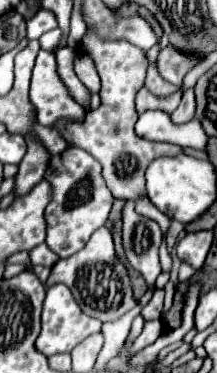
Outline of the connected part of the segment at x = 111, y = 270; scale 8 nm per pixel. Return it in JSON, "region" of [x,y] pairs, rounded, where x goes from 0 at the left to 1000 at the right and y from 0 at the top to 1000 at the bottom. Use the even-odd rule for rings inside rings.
{"region":[[[498,609],[442,614],[424,625],[415,646],[387,657],[387,668],[369,668],[359,678],[341,678],[313,694],[276,694],[240,716],[240,737],[212,759],[212,769],[249,764],[249,759],[295,759],[332,780],[369,828],[396,845],[461,855],[470,866],[562,850],[590,828],[627,823],[627,812],[636,812],[636,807],[618,807],[618,780],[599,764],[590,727],[525,678],[525,646],[516,646],[516,625]]]}

